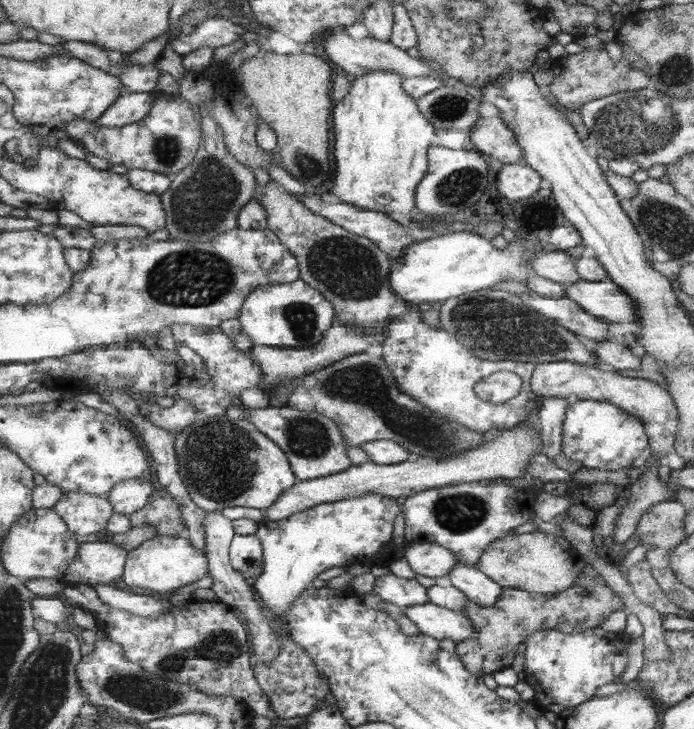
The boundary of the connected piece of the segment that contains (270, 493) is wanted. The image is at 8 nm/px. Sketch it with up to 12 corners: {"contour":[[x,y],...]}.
{"contour":[[197,418],[176,453],[207,511],[265,510],[297,484],[247,419]]}

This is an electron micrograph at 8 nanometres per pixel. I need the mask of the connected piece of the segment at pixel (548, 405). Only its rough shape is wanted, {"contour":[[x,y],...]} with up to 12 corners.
{"contour":[[544,399],[540,435],[551,460],[563,452],[563,426],[569,400]]}

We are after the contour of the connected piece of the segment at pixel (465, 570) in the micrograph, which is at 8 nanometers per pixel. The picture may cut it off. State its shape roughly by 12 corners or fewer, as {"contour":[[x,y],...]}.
{"contour":[[460,562],[448,576],[472,602],[495,606],[504,586]]}

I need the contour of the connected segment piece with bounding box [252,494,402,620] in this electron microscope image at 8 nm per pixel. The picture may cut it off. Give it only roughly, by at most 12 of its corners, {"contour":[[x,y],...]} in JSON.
{"contour":[[369,494],[259,522],[252,581],[288,618],[320,572],[393,540],[401,504]]}

